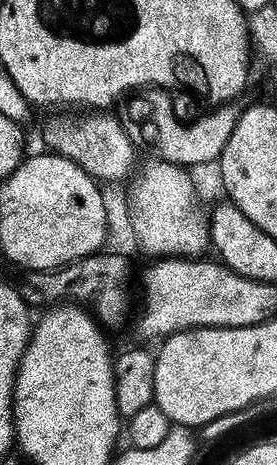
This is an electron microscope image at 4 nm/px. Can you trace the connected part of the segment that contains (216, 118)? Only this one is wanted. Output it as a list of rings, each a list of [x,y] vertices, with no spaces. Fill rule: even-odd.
[[[148,88],[142,93],[142,100],[136,101],[132,106],[132,112],[138,116],[143,111],[142,126],[138,130],[141,140],[148,146],[158,150],[157,157],[170,164],[178,164],[181,167],[194,168],[198,164],[208,164],[219,161],[222,150],[230,138],[238,119],[237,109],[232,106],[216,106],[205,116],[200,116],[190,126],[180,122],[176,118],[174,104],[169,94],[162,88]]]

